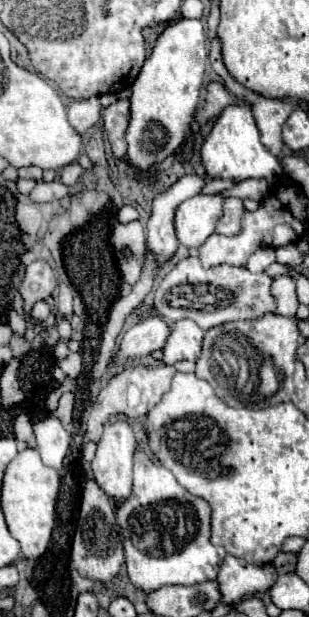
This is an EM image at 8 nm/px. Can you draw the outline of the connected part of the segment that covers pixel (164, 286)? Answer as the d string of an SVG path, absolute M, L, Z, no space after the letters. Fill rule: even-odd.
M187 257L159 281L155 289L155 311L169 323L191 319L203 331L229 321L257 319L269 311L275 311L275 299L269 293L271 281L273 279L265 273L251 273L243 267L219 265L213 269L203 269L197 257Z

